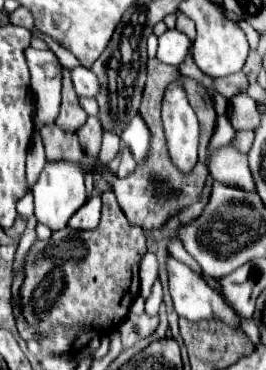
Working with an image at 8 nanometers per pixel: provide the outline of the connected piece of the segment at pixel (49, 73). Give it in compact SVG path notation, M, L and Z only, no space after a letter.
M33 50L25 52L29 72L31 72L31 90L35 94L35 122L51 124L59 112L61 104L61 78L63 66L51 50Z

